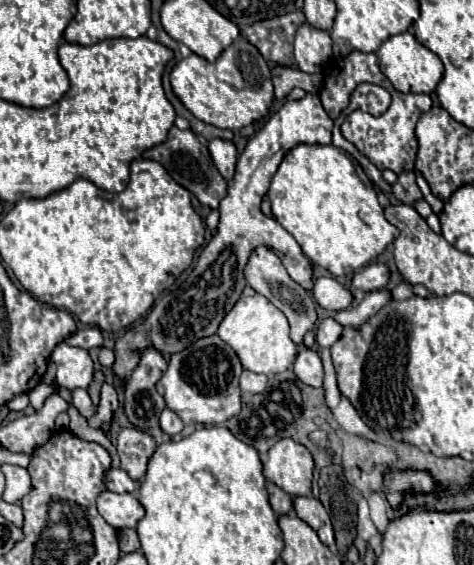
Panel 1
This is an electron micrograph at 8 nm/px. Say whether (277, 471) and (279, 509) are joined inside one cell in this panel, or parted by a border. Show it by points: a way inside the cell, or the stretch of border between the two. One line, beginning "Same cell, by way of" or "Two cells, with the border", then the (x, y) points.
Two cells, with the border (267, 480), (275, 483), (293, 498)

